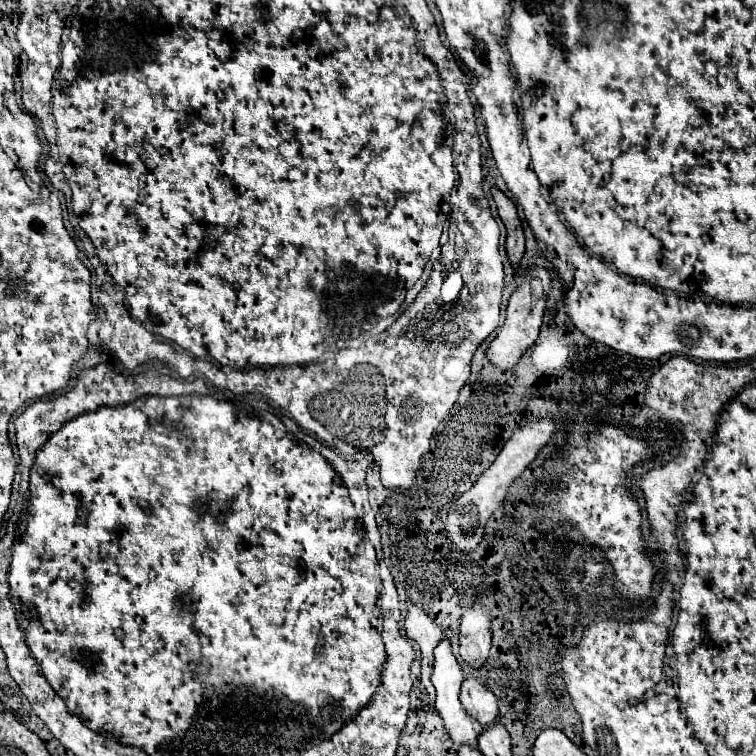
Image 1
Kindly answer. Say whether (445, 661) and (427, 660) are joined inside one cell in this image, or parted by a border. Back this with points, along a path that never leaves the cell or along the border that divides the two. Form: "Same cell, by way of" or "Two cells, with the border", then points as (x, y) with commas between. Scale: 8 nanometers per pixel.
Two cells, with the border (435, 710), (435, 689), (431, 682), (431, 676), (435, 659), (434, 651), (435, 648), (440, 644), (440, 641), (442, 641), (443, 638), (445, 638)

